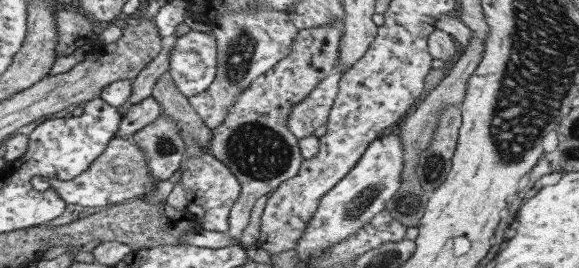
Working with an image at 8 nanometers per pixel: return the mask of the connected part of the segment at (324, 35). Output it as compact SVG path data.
M342 22L317 26L316 28L299 29L291 42L292 54L277 62L269 71L255 78L250 86L247 86L236 98L234 104L227 110L224 122L211 129L213 134L212 143L207 148L207 153L223 162L238 179L241 184L241 193L238 200L233 204L229 212L229 229L227 233L239 241L244 228L250 222L250 211L254 208L256 200L272 192L285 180L291 179L298 174L303 161L299 149L299 139L296 138L287 125L290 109L308 93L311 93L319 82L336 70L337 60L340 58L340 39L342 38Z

